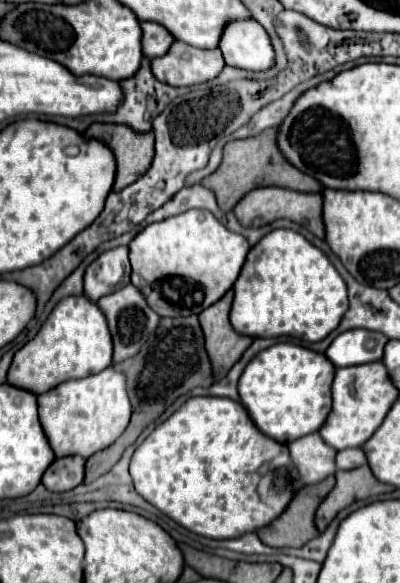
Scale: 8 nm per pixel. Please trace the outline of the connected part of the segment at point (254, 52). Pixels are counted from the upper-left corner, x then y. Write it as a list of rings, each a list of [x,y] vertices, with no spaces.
[[[235,21],[235,25],[227,25],[227,33],[223,33],[219,49],[223,51],[225,63],[237,69],[267,71],[275,65],[275,49],[271,45],[271,39],[263,29],[263,25],[259,25],[257,21]]]

